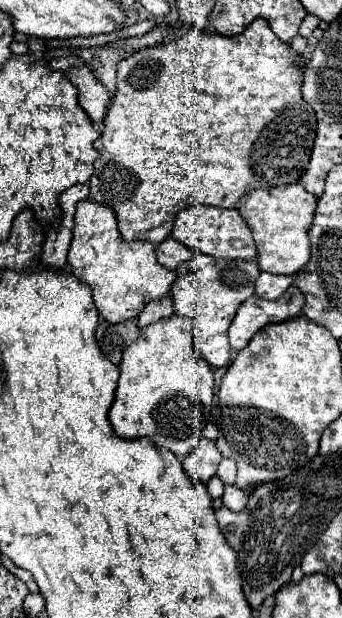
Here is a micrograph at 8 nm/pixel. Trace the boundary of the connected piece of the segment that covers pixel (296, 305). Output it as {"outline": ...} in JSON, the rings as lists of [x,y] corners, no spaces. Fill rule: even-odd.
{"outline":[[[290,286],[280,300],[260,300],[256,294],[244,300],[240,310],[236,312],[230,326],[230,346],[234,350],[242,350],[248,346],[250,338],[262,330],[270,322],[290,320],[302,314],[304,296],[296,286]]]}

